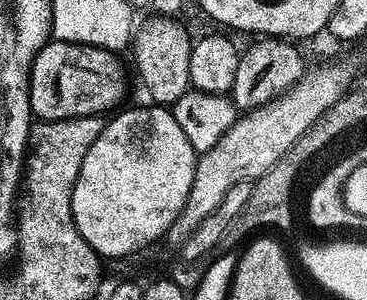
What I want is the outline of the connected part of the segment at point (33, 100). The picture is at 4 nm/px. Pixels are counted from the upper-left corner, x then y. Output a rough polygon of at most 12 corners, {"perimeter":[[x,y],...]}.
{"perimeter":[[54,38],[31,63],[32,117],[114,109],[120,57]]}

